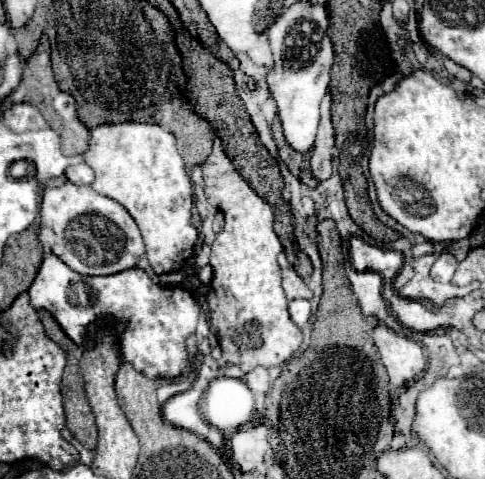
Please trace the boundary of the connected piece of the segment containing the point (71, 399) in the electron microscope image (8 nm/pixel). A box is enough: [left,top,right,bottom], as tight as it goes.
[39,311,97,451]

